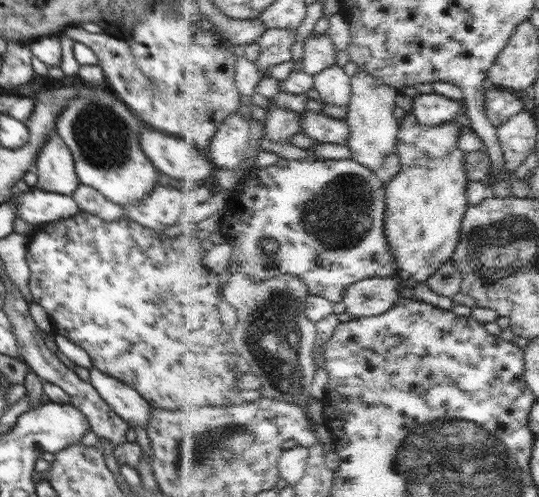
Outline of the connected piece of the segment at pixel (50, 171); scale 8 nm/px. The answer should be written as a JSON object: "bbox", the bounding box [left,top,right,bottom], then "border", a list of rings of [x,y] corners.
{"bbox":[33,130,80,195],"border":[[[57,130],[50,137],[35,159],[33,171],[37,174],[35,188],[52,193],[72,195],[80,185],[75,172],[74,157]]]}

